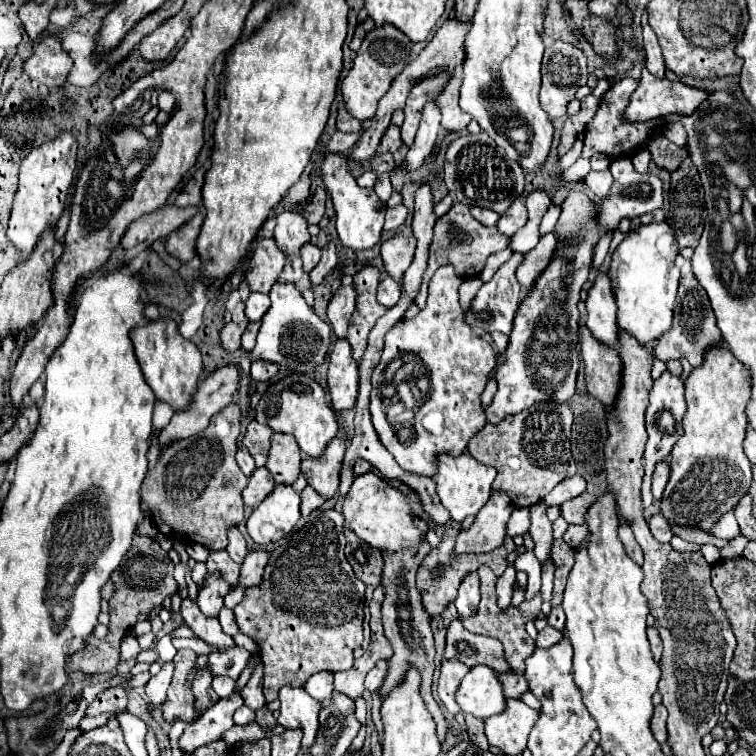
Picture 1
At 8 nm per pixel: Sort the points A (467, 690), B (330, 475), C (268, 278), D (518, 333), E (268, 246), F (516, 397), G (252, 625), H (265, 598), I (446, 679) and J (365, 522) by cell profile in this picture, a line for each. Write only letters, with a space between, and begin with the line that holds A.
A
B
C E
D F
G H
I
J

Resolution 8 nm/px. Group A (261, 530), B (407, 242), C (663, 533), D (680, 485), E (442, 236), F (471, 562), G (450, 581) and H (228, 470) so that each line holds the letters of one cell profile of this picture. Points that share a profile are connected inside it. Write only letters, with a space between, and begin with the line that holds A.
A
B
C
D
E
F G
H

